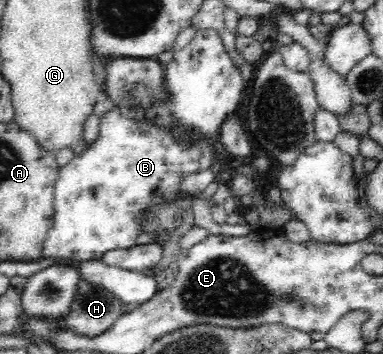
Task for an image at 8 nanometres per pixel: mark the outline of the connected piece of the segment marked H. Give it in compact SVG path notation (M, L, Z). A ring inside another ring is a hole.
M81 279L70 306L70 313L61 323L78 335L96 337L110 329L122 314L124 303L111 291Z

